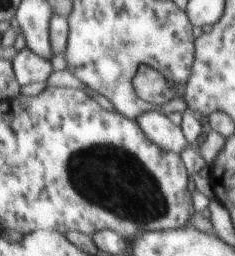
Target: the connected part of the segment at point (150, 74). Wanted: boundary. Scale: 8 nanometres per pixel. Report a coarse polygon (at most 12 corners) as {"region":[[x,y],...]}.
{"region":[[143,64],[132,77],[140,100],[157,108],[175,95],[172,84]]}

